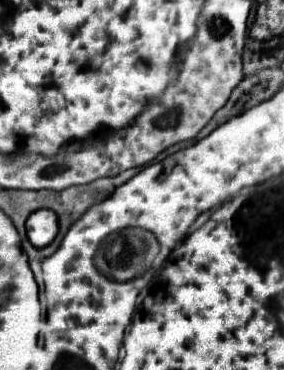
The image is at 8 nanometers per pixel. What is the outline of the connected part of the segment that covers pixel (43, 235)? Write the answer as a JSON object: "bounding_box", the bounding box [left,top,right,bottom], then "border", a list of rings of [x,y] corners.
{"bounding_box":[26,210,58,248],"border":[[[50,210],[30,214],[26,220],[26,234],[36,248],[46,248],[58,234],[58,216],[54,216]]]}

